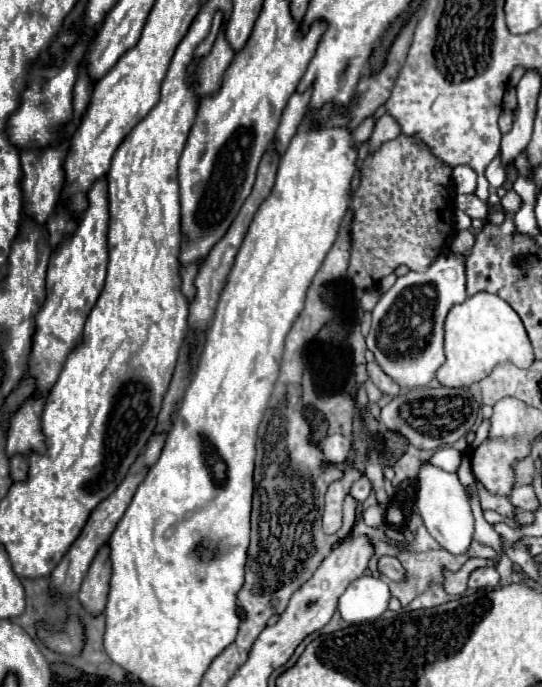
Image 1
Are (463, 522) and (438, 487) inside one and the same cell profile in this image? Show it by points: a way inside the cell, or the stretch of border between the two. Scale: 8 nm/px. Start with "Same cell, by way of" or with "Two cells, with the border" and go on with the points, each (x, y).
Same cell, by way of (451, 504)

